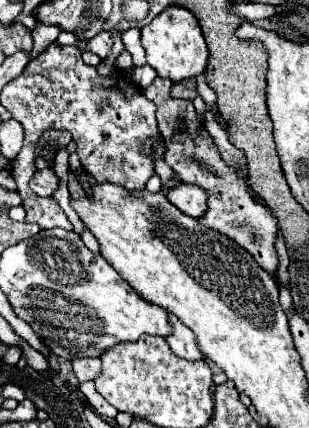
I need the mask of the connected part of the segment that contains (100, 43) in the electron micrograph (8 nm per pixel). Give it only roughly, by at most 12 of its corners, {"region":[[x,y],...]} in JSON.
{"region":[[99,32],[87,44],[75,42],[81,52],[93,52],[99,58],[111,54],[111,32]]}

